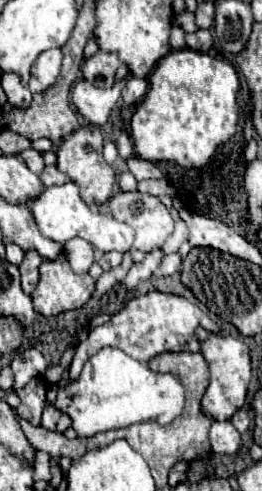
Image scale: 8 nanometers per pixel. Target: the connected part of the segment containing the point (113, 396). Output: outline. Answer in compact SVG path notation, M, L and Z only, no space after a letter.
M105 347L85 363L77 381L59 389L55 409L69 415L71 427L79 437L93 437L147 419L157 419L161 425L167 425L183 411L183 403L183 385L175 375L151 371L147 363L135 361L121 349Z

